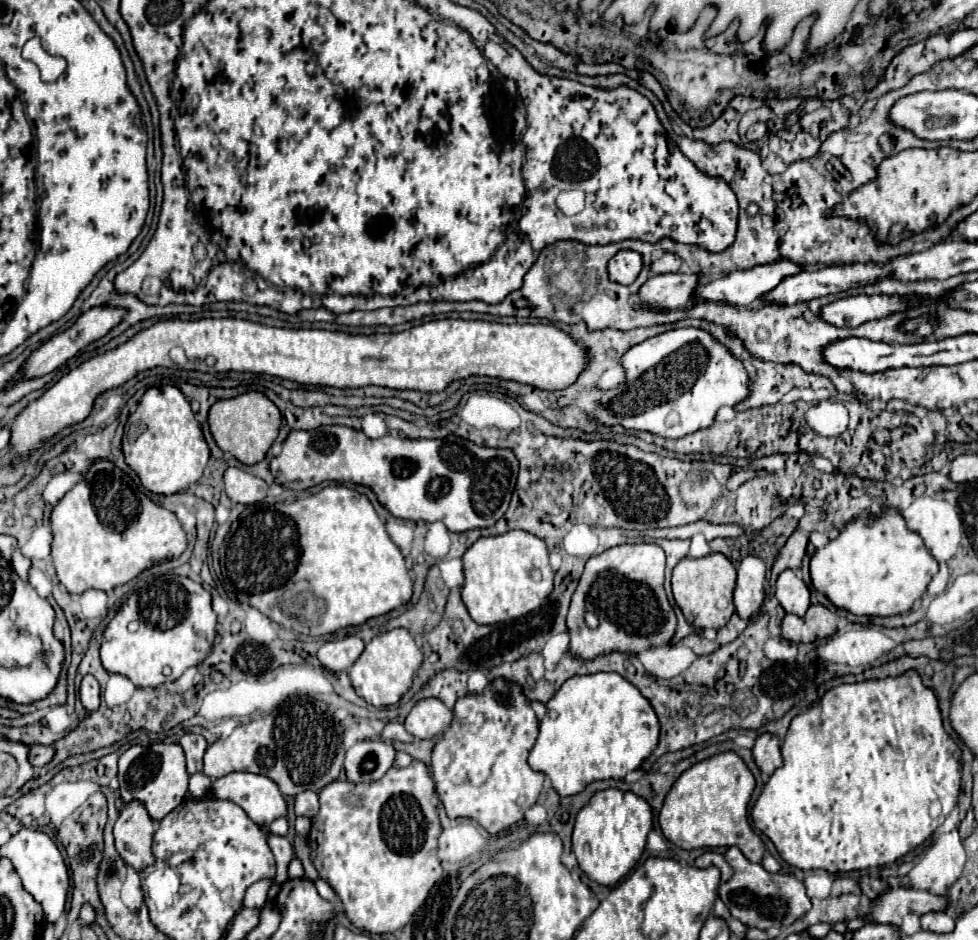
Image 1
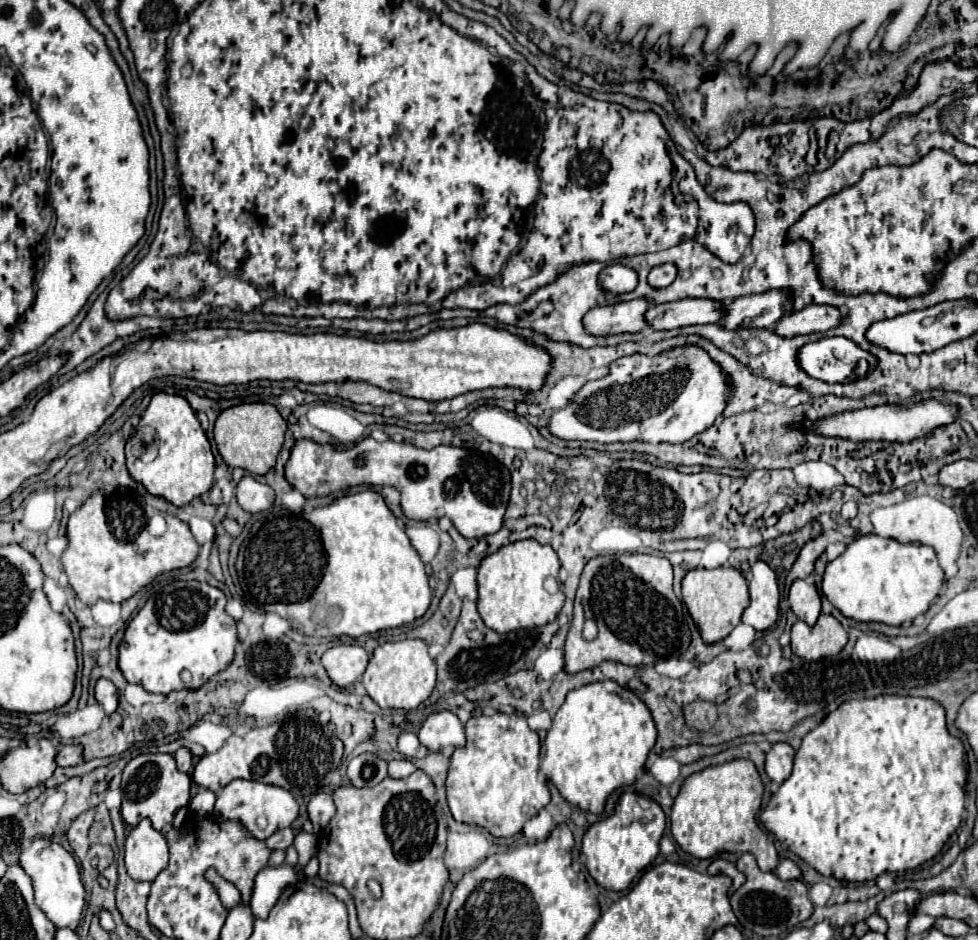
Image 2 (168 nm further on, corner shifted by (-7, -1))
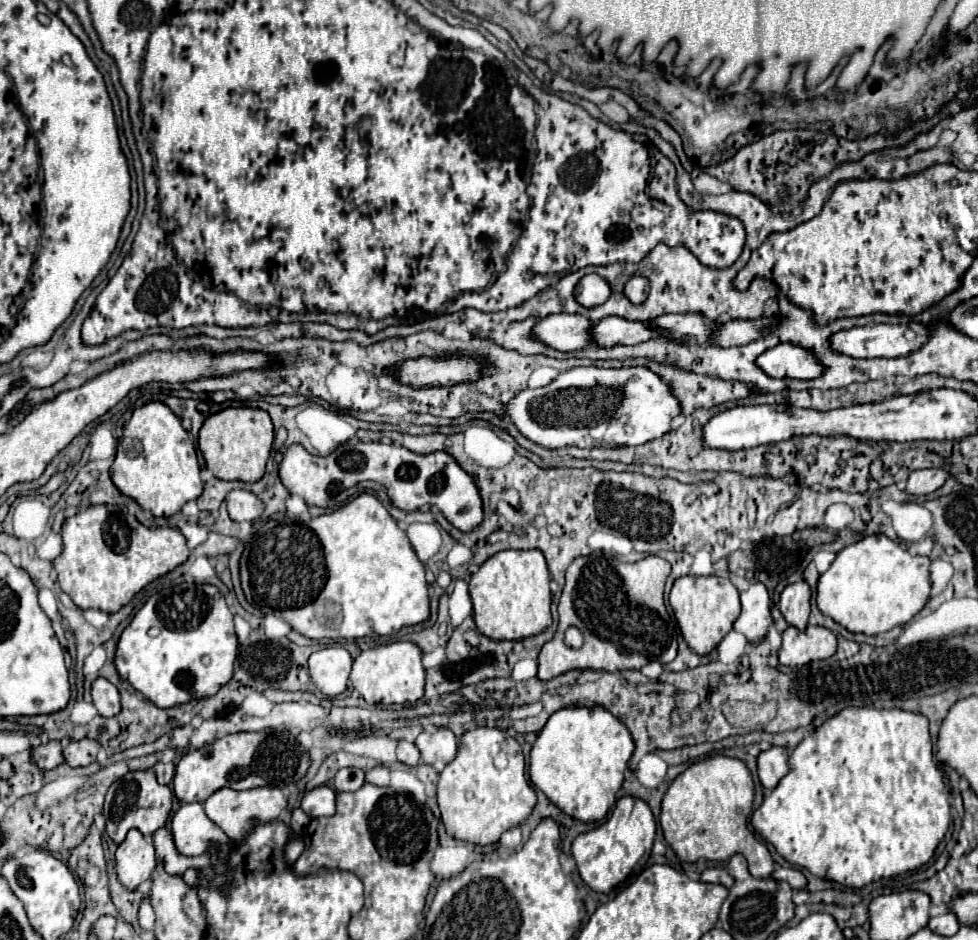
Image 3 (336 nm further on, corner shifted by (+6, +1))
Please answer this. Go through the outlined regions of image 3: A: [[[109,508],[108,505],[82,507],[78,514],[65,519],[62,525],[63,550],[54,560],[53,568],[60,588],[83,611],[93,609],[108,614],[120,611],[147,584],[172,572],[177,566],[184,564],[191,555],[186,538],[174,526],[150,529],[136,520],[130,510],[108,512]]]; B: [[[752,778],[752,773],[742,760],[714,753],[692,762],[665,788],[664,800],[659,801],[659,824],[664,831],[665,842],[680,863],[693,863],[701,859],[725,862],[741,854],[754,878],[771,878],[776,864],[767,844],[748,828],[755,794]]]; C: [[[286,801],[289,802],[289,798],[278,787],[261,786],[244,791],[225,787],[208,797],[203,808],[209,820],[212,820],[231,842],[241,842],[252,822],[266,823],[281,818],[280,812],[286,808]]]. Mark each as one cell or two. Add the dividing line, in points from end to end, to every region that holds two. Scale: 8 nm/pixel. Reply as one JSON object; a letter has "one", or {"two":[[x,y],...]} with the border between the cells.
{"A":"one","B":"one","C":"one"}

